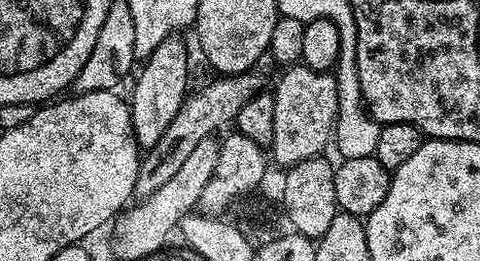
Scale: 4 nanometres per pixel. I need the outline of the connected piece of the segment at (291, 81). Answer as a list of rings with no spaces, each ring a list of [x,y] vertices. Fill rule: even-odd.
[[[295,64],[281,71],[282,79],[278,87],[272,90],[274,103],[276,104],[276,124],[274,125],[274,140],[270,143],[268,150],[271,155],[282,158],[286,154],[286,142],[294,150],[306,146],[305,157],[316,158],[323,153],[325,146],[329,147],[334,132],[334,120],[338,117],[340,103],[338,103],[338,82],[329,70],[313,70],[301,64]]]

